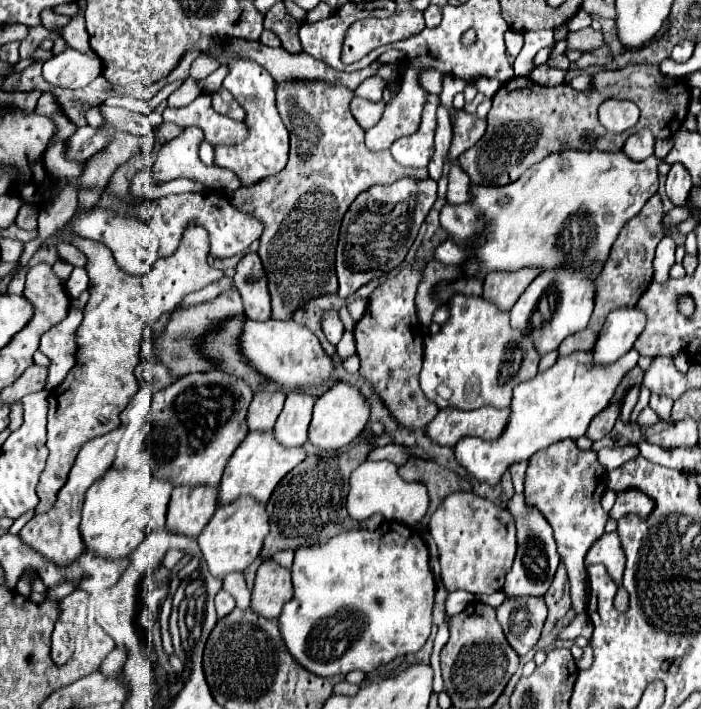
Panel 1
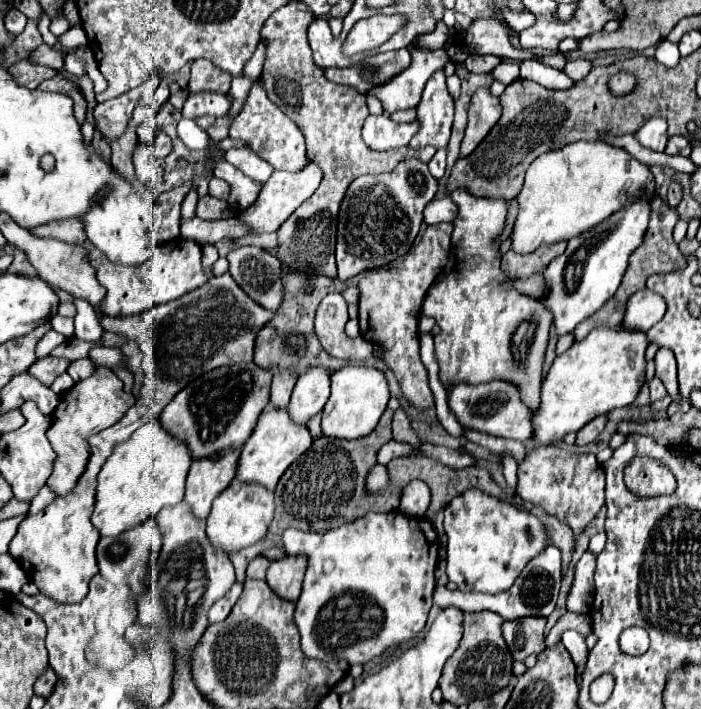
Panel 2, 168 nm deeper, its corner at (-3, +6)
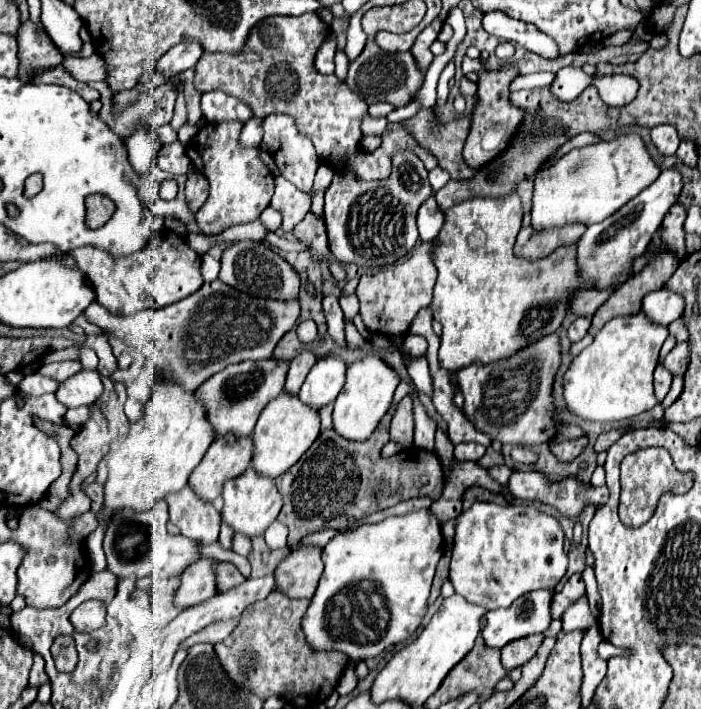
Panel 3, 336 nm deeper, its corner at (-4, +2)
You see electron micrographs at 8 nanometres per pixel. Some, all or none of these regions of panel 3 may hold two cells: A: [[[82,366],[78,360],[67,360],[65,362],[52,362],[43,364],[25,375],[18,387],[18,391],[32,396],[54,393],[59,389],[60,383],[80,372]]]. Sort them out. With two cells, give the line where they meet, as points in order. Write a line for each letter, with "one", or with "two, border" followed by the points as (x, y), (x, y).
A: two, border (36, 368), (41, 373), (60, 382)

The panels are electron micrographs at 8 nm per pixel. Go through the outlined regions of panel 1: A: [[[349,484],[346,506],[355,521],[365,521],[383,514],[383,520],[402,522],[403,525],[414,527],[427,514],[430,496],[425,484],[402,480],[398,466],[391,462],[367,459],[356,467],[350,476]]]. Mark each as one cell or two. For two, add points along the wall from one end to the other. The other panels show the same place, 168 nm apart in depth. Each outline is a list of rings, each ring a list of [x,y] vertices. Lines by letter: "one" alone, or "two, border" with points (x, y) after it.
A: one

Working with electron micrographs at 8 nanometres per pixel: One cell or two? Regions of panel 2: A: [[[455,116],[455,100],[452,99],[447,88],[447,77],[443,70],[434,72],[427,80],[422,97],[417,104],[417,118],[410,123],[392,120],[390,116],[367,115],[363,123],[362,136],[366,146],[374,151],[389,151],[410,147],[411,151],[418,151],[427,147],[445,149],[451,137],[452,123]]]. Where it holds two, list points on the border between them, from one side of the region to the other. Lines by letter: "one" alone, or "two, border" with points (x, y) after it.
A: two, border (417, 117), (420, 127), (407, 143), (408, 146)

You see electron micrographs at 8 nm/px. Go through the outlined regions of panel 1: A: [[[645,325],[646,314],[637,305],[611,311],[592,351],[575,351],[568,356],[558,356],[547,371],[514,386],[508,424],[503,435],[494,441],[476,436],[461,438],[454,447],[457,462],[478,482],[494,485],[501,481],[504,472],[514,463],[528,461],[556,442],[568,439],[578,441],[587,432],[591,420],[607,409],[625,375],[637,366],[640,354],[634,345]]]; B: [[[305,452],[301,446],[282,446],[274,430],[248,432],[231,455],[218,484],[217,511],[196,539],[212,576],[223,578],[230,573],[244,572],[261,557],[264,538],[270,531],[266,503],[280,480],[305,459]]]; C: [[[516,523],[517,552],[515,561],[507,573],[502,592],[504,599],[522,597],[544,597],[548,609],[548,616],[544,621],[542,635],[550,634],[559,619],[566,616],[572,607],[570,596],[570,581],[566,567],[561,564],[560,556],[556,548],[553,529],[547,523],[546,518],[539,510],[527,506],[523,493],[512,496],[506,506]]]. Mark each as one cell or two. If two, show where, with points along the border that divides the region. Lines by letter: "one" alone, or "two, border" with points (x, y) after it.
A: two, border (633, 348), (610, 364), (599, 366), (593, 359), (592, 350)
B: two, border (219, 505), (226, 504), (245, 494), (251, 495), (265, 505)
C: two, border (560, 563), (555, 570), (549, 589), (544, 594), (544, 597)

